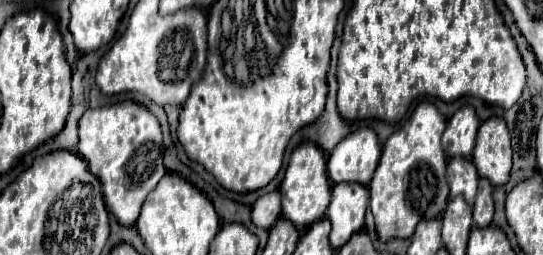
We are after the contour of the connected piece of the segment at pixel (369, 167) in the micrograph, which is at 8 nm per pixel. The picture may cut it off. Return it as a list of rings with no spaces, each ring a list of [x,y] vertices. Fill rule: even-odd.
[[[357,129],[349,133],[327,159],[327,175],[333,185],[357,181],[367,185],[377,169],[381,147],[373,129]]]

